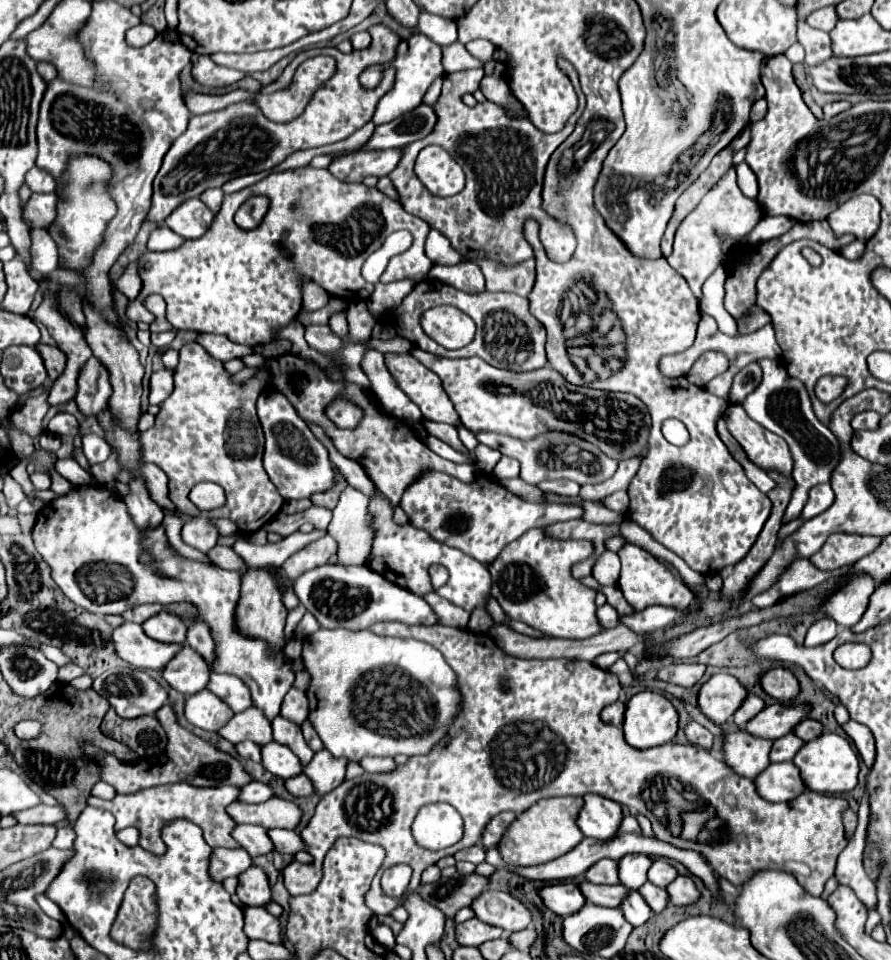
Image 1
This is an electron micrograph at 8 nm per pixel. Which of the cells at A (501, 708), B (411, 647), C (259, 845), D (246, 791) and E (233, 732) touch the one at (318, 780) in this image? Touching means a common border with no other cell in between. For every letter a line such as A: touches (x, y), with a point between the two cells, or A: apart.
A: touches (335, 788)
B: touches (335, 756)
C: apart
D: apart
E: apart

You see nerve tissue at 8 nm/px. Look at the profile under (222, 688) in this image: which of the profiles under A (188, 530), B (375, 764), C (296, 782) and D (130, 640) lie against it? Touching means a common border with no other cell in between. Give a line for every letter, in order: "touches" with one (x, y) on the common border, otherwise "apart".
A: apart
B: apart
C: apart
D: apart

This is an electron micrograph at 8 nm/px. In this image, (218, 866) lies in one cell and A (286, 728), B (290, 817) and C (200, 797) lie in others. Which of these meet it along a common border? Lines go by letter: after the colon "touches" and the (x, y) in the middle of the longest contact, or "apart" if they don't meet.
A: apart
B: apart
C: touches (225, 846)

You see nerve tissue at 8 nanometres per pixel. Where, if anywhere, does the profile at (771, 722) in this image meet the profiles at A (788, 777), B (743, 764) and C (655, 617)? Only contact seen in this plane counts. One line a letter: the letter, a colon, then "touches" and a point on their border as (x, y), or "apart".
A: apart
B: touches (756, 736)
C: apart

